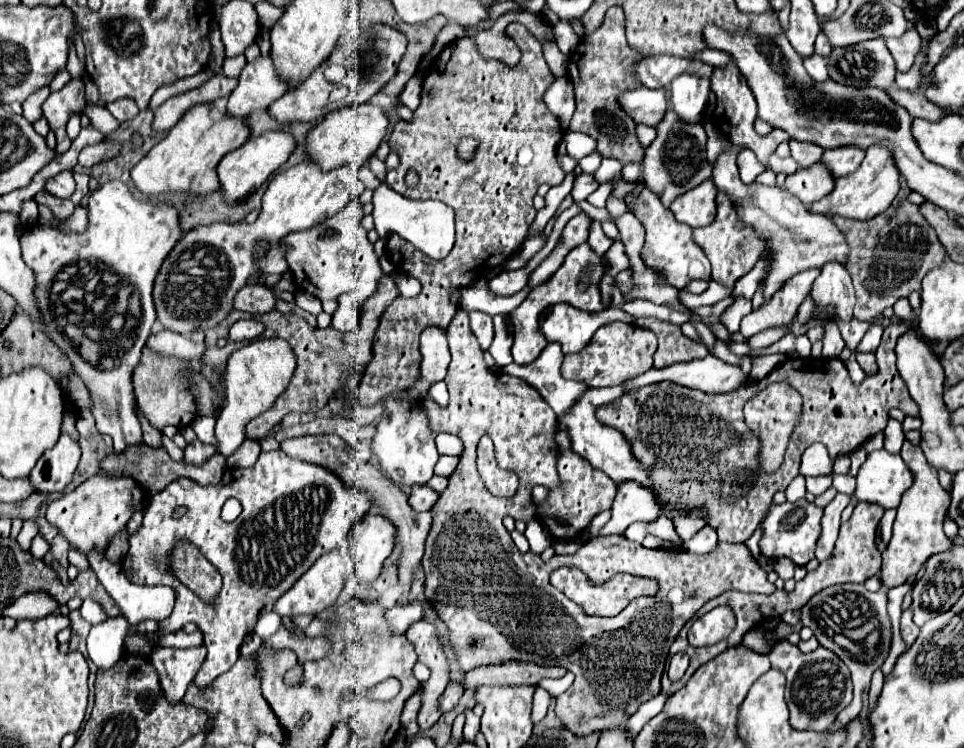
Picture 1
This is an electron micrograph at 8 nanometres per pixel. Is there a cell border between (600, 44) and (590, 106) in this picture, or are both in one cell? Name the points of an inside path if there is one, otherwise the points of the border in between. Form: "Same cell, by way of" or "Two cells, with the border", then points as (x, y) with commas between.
Same cell, by way of (584, 74)

